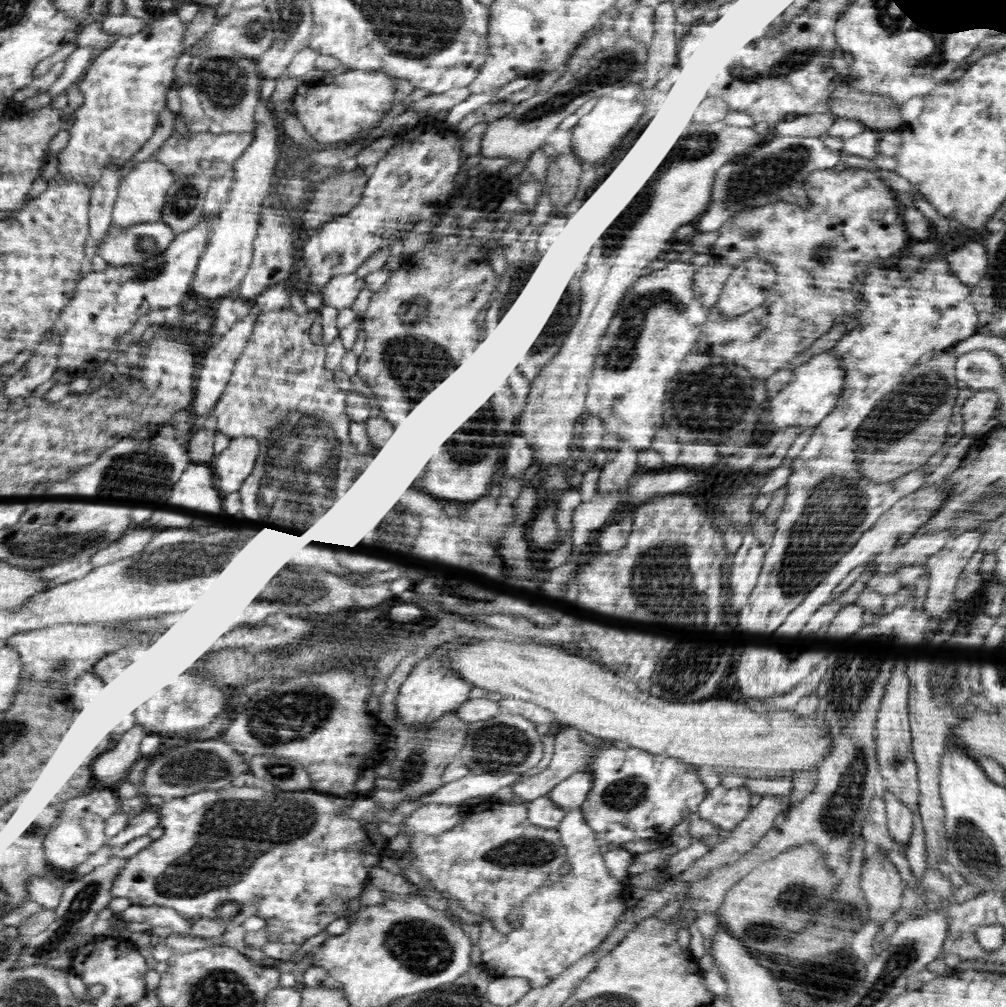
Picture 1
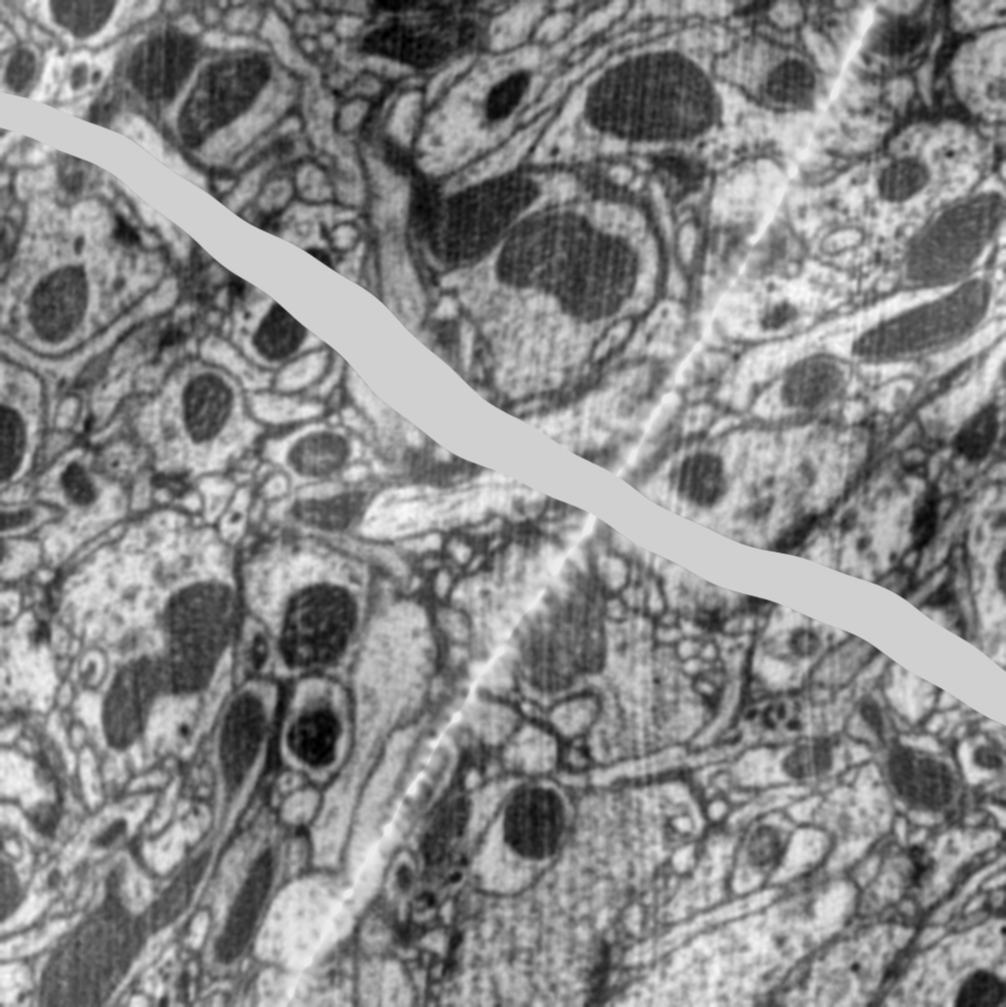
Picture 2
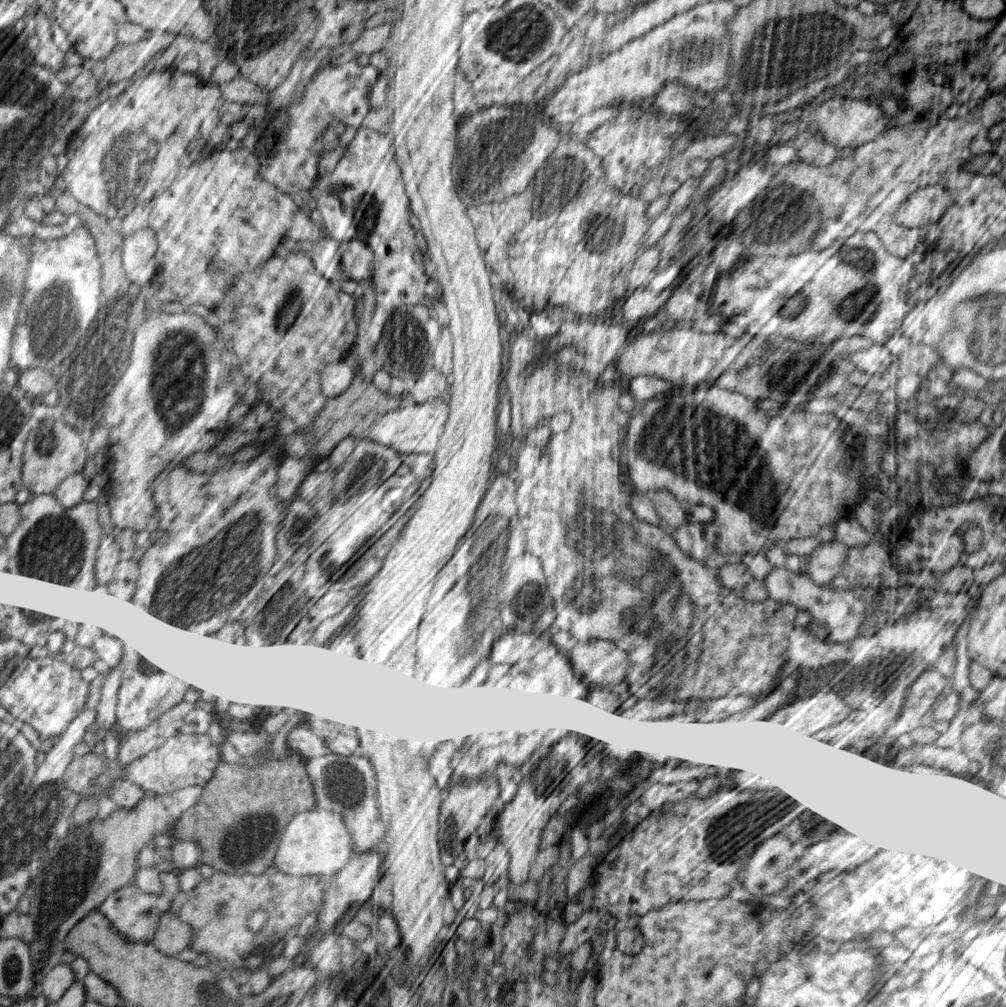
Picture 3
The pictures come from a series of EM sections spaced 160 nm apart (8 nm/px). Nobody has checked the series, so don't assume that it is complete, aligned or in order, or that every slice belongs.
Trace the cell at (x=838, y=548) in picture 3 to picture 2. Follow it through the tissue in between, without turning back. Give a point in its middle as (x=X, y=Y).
(x=734, y=650)

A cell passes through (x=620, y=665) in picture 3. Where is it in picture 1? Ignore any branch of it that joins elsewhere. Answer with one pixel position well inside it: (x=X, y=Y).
(x=229, y=469)

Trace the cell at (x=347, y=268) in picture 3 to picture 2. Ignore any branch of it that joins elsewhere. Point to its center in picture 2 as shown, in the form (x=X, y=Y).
(x=291, y=379)

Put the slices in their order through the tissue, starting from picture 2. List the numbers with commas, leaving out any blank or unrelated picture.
2, 1, 3

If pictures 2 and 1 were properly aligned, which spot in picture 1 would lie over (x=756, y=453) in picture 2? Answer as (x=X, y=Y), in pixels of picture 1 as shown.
(x=456, y=328)

